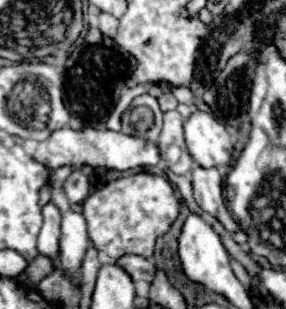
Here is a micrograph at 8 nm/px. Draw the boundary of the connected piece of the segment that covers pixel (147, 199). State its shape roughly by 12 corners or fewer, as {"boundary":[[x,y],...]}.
{"boundary":[[109,180],[83,202],[113,262],[153,258],[179,214],[169,180]]}

